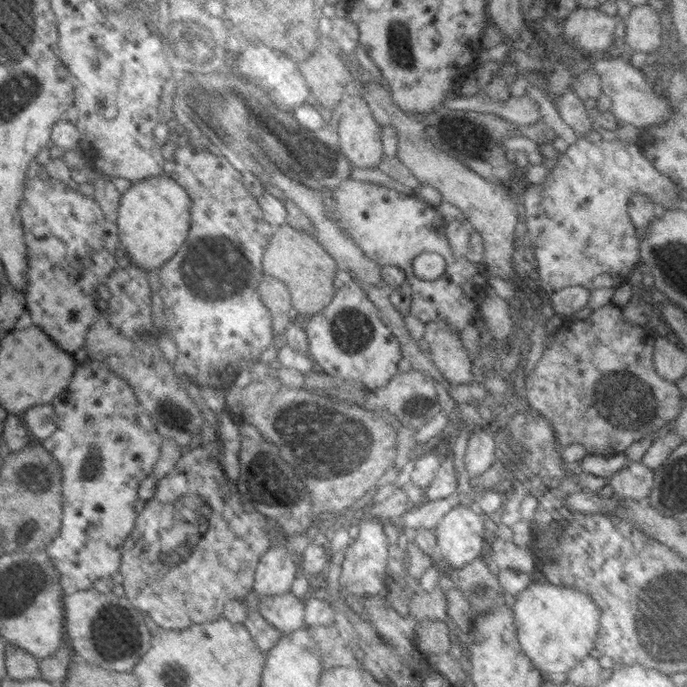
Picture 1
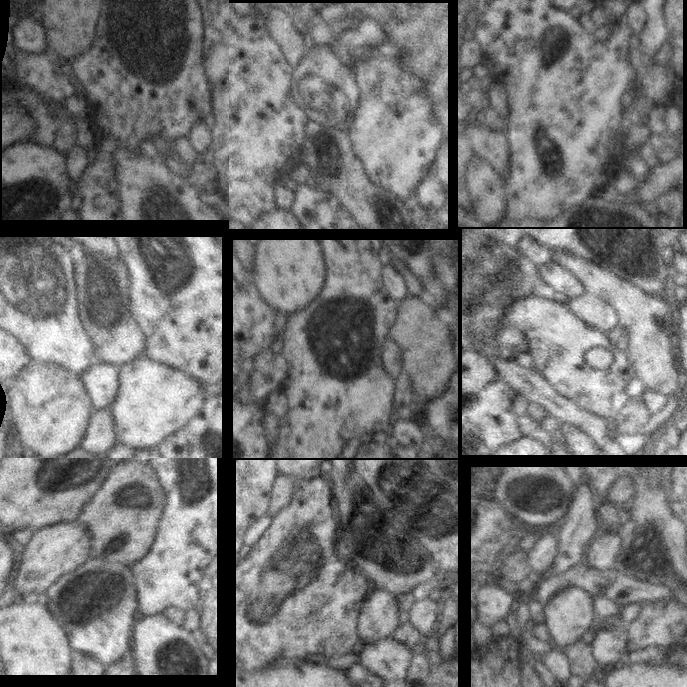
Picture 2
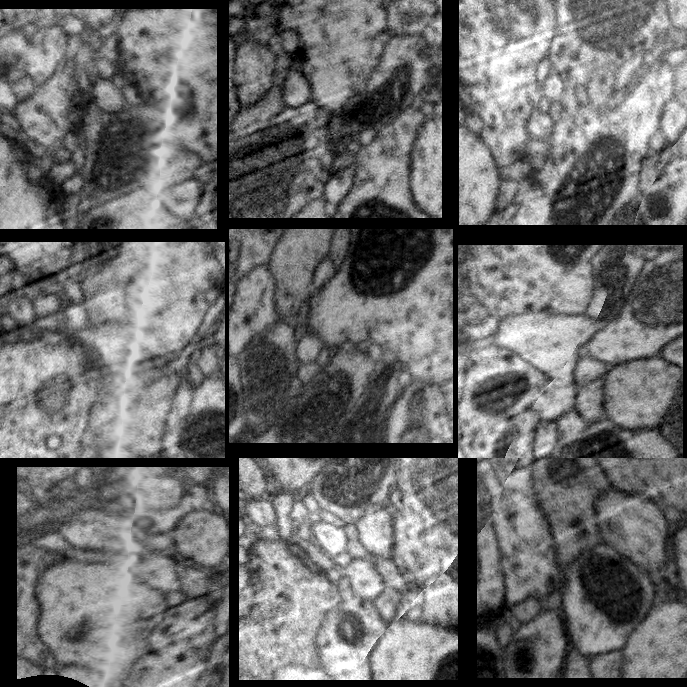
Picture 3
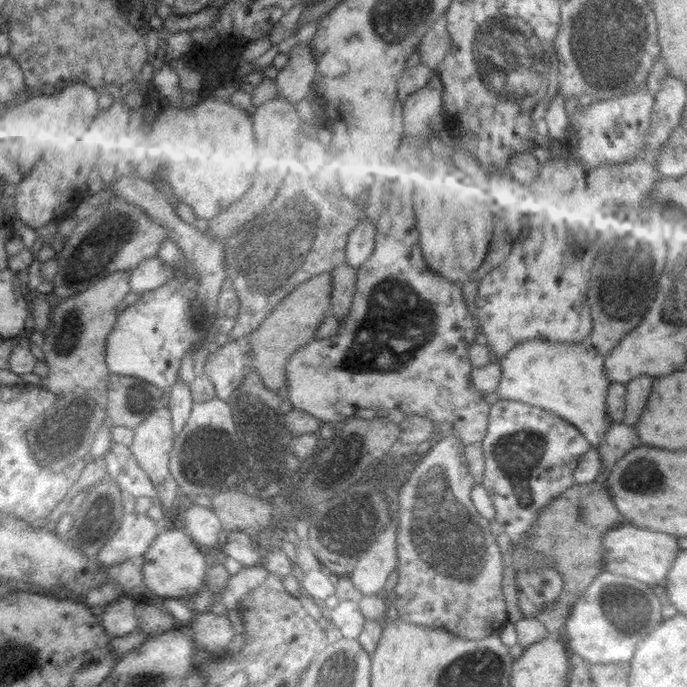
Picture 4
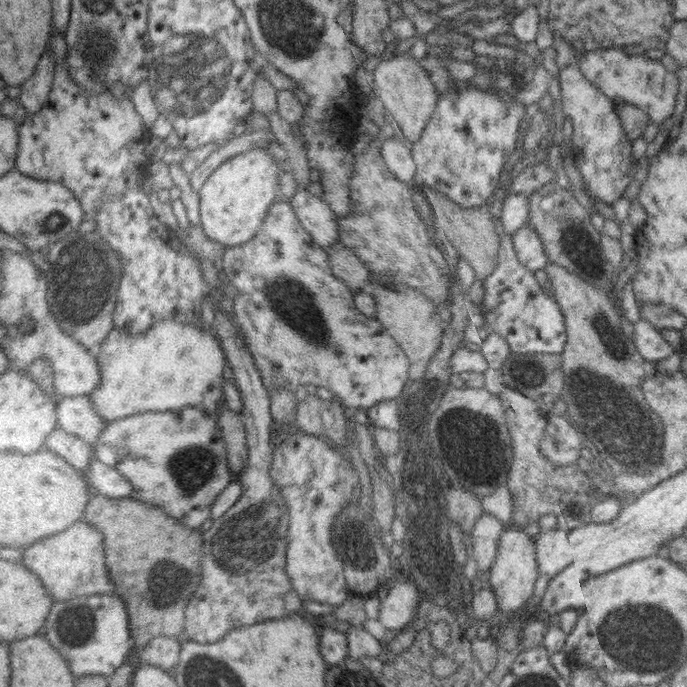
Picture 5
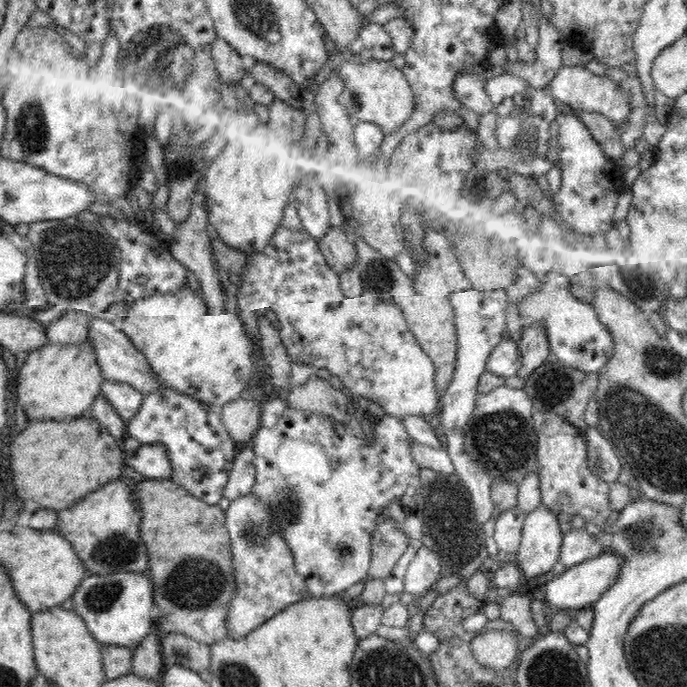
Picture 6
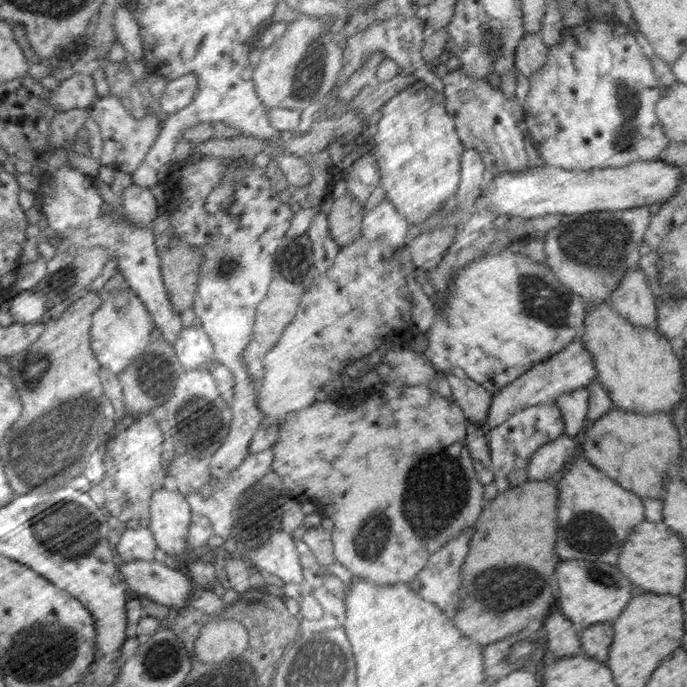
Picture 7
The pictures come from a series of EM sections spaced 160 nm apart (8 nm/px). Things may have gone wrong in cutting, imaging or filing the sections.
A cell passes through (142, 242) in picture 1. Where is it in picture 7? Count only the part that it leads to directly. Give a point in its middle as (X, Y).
(419, 157)

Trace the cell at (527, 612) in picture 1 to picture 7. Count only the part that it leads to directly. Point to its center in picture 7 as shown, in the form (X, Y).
(45, 638)

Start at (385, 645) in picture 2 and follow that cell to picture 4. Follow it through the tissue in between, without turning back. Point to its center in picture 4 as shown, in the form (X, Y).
(348, 616)

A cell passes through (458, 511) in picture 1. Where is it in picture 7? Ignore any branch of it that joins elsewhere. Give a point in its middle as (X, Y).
(169, 513)

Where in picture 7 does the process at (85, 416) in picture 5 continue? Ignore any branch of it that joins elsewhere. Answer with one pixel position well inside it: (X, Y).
(573, 407)

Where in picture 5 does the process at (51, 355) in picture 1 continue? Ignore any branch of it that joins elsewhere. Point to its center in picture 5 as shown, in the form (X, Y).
(170, 367)

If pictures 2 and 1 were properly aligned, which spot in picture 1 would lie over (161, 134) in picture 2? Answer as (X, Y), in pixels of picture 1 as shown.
(26, 120)

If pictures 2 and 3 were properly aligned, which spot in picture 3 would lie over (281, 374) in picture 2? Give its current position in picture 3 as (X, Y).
(463, 320)

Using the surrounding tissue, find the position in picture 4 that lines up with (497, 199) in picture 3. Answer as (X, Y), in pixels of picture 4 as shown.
(500, 258)

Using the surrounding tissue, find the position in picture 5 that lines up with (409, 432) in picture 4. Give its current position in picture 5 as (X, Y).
(296, 430)

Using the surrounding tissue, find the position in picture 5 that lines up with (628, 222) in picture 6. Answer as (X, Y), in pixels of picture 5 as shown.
(642, 207)

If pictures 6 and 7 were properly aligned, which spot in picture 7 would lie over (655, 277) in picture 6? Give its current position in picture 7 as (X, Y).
(59, 270)

